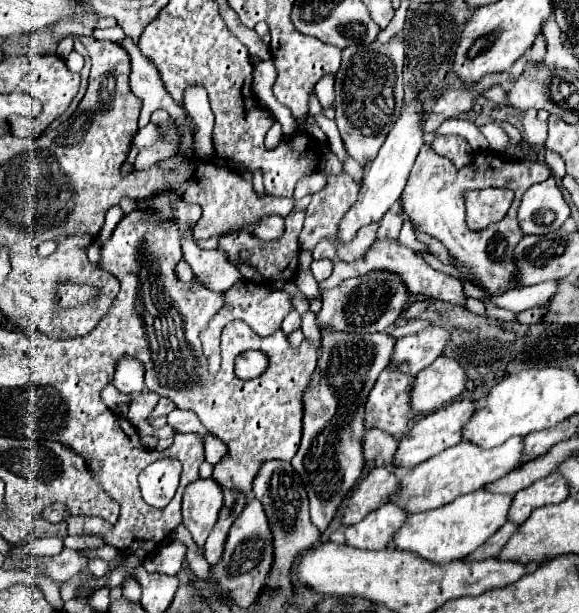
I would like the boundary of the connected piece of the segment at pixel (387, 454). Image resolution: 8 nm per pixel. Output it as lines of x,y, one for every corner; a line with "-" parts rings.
377,428
365,432
365,460
383,464
385,468
395,472
397,470
395,454
397,454
397,440
393,436

